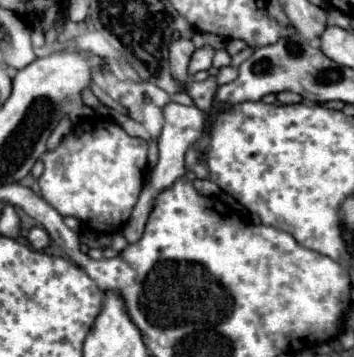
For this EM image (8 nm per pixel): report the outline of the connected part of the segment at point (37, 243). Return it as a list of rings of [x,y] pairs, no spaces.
[[[32,227],[30,233],[28,233],[28,241],[30,241],[30,245],[34,249],[40,251],[40,249],[44,249],[50,243],[50,237],[48,237],[48,233],[42,227]]]

